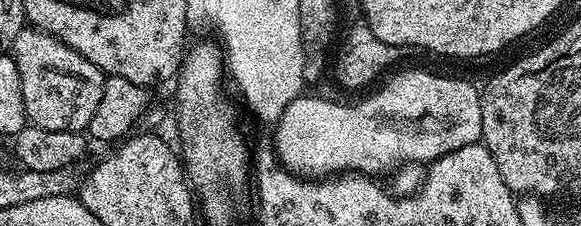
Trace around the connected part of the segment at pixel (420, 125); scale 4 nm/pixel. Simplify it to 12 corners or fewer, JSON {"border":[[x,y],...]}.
{"border":[[401,71],[302,93],[272,150],[298,177],[381,177],[480,140],[481,91]]}

